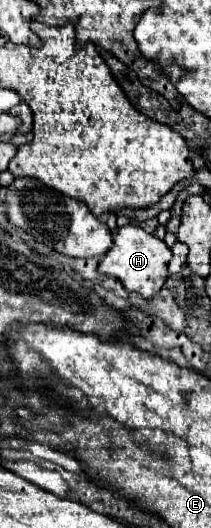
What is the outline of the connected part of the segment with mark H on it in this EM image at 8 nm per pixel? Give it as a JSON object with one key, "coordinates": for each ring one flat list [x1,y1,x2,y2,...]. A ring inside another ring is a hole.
{"coordinates":[[125,225,113,231,113,247,99,261,99,273,121,279,127,291,135,291,145,299,151,299,167,281,167,263,171,261,171,249,155,235,143,231,139,225]]}

